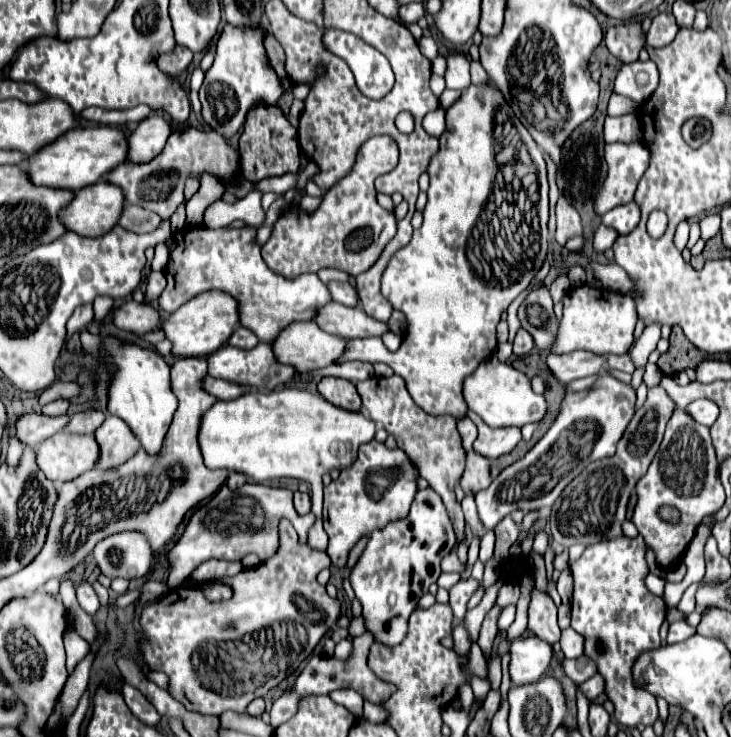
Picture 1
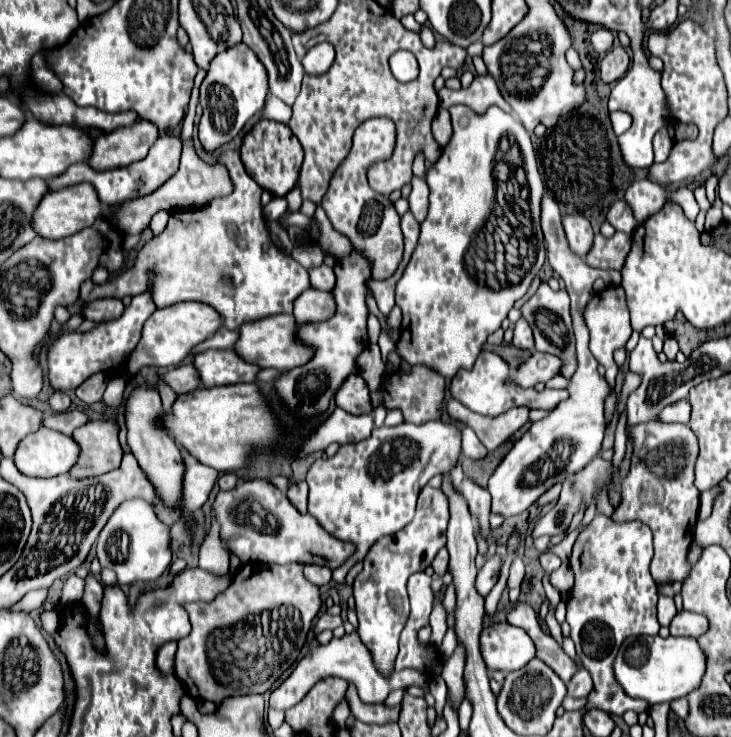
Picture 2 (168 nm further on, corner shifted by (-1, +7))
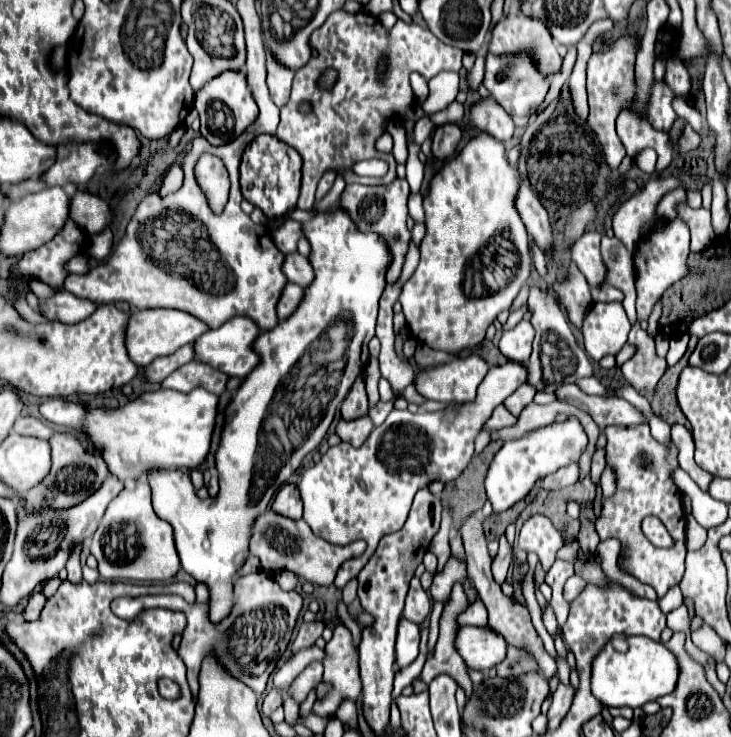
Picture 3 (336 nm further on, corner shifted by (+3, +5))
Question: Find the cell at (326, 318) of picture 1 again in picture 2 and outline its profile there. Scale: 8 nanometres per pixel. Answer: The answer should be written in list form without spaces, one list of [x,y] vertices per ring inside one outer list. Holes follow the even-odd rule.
[[[310,288],[302,292],[294,302],[294,316],[296,320],[300,320],[300,324],[328,320],[332,312],[336,312],[336,304],[332,304],[330,292],[320,292]]]

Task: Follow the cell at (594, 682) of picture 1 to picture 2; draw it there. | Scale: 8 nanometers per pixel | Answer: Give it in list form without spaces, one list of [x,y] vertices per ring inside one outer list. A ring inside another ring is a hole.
[[[582,668],[568,682],[568,694],[574,698],[586,698],[588,692],[592,692],[592,676],[588,676],[586,668]]]

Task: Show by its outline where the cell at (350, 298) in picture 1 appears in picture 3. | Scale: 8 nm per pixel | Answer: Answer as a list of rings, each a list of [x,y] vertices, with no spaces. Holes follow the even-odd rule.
[[[290,252],[284,256],[284,276],[288,278],[288,282],[296,282],[300,286],[308,286],[314,278],[314,272],[312,272],[312,266],[308,262],[308,258],[304,258],[302,254],[298,252]]]

